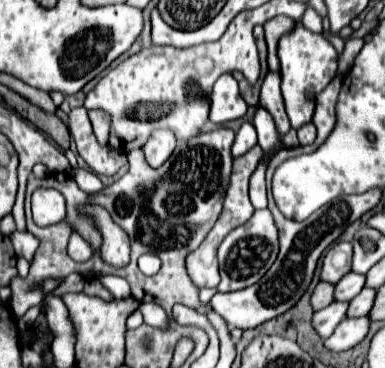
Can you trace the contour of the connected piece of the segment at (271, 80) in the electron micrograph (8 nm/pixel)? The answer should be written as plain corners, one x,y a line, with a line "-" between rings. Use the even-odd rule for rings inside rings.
269,72
267,78
263,80
259,106
263,106
273,116
277,134
279,134
279,138
283,138
285,132
291,128
291,124
285,114
285,104
283,104
283,96
281,96
281,76
277,72

